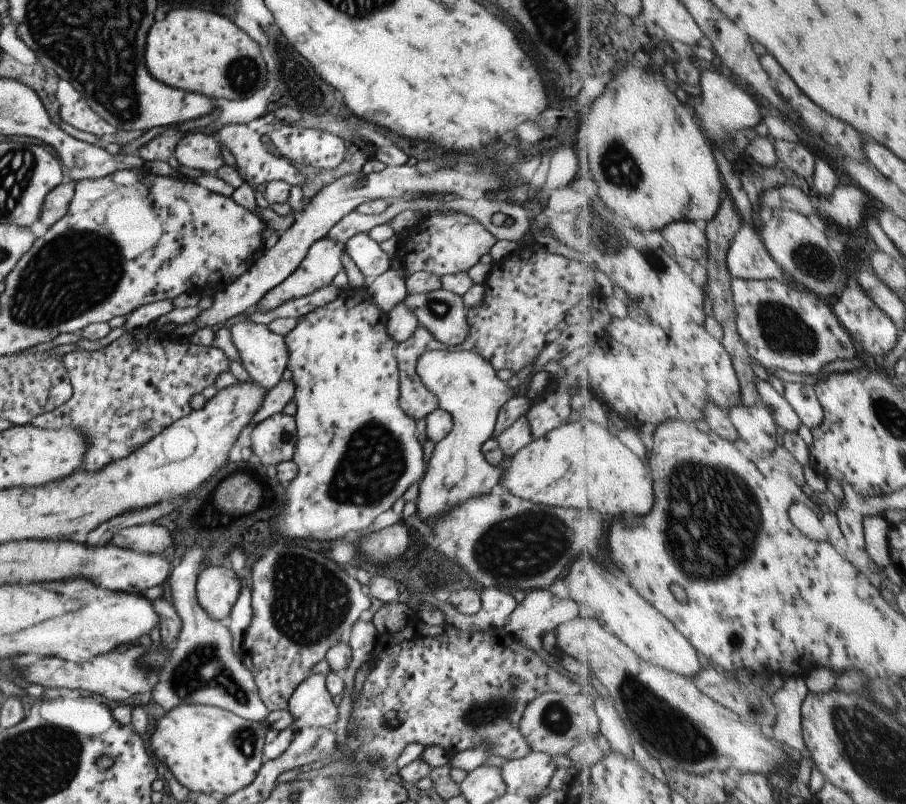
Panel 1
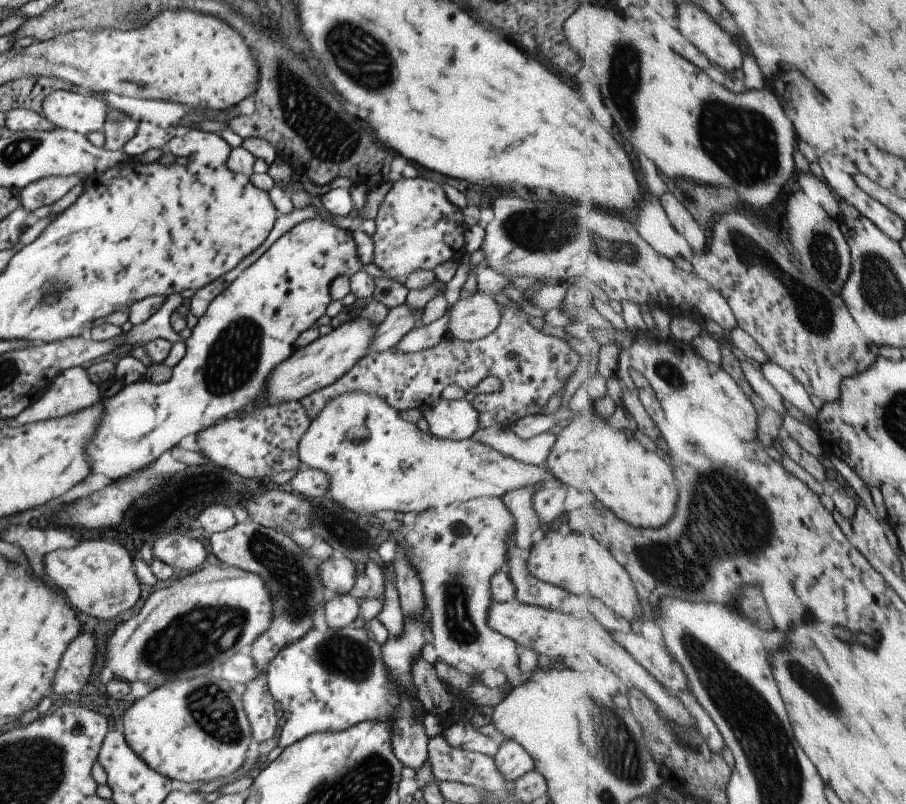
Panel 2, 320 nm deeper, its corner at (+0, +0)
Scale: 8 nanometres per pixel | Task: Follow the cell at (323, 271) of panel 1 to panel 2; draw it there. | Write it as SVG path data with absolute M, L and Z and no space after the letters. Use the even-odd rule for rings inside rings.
M313 219L300 222L295 225L291 230L282 234L271 246L263 253L253 264L250 264L233 282L229 283L211 302L205 312L200 317L197 317L196 325L190 330L189 337L184 340L184 355L175 366L172 366L171 376L164 383L152 384L143 379L137 380L128 385L122 386L112 397L103 398L104 408L102 412L101 422L96 428L95 434L92 436L87 445L87 456L91 460L91 470L93 472L101 472L105 474L107 478L115 480L115 478L129 477L129 474L134 474L138 470L141 470L151 462L155 462L163 452L171 450L173 446L177 446L181 442L181 438L185 436L191 436L191 434L197 434L201 429L210 427L216 422L227 419L233 414L237 414L240 411L251 409L252 405L255 405L258 401L262 400L262 397L266 396L264 387L266 386L266 377L268 374L280 363L283 362L290 354L293 354L297 348L294 348L294 340L309 327L313 327L315 322L324 315L325 308L330 302L330 294L328 293L329 285L331 281L338 276L345 275L350 277L357 271L361 270L362 264L357 259L357 253L355 253L355 242L353 237L347 231L338 229L333 225Z

